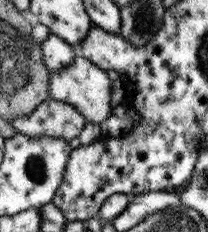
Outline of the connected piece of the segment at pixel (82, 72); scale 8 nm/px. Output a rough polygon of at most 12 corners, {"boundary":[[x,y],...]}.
{"boundary":[[76,51],[49,71],[48,97],[99,125],[110,114],[110,86]]}

